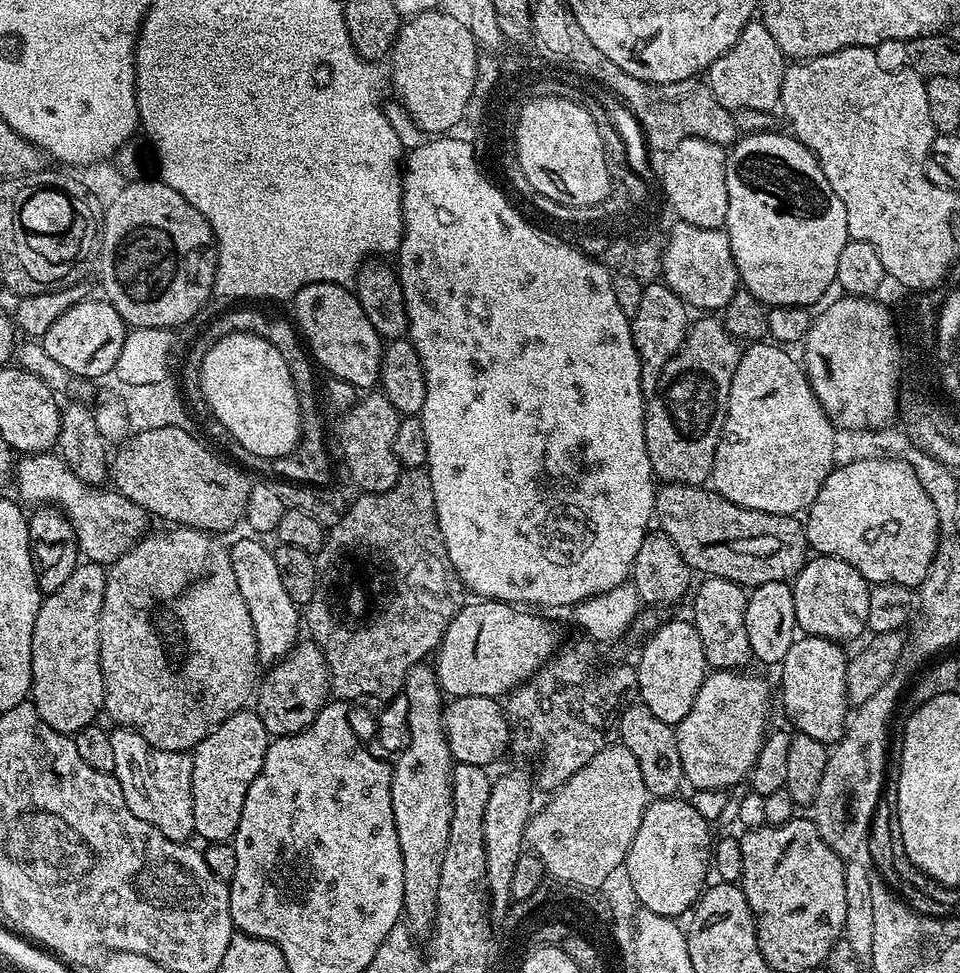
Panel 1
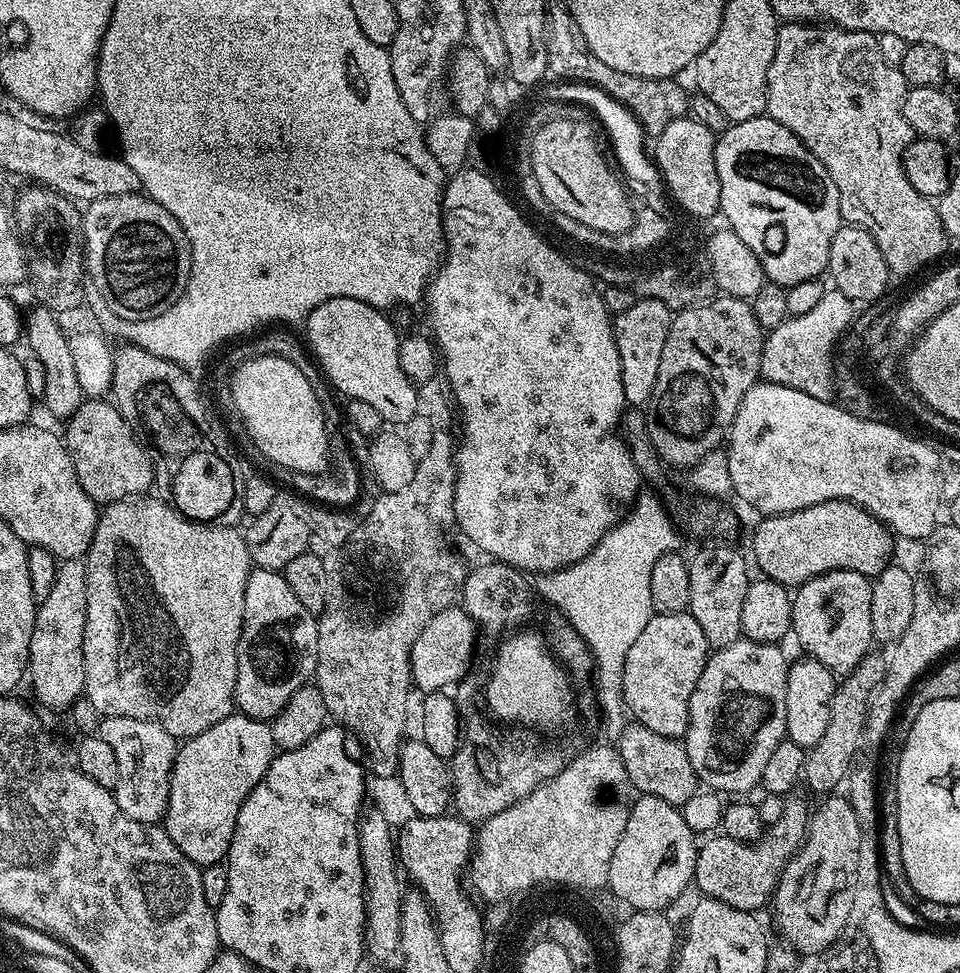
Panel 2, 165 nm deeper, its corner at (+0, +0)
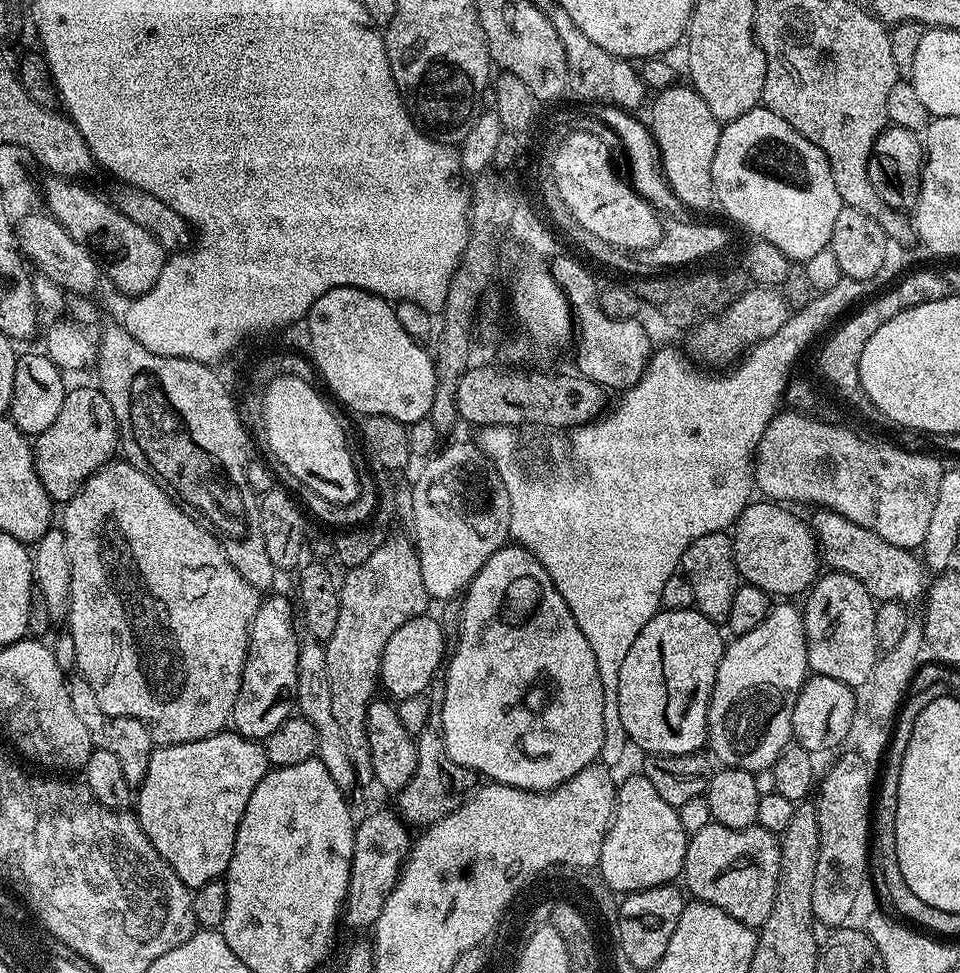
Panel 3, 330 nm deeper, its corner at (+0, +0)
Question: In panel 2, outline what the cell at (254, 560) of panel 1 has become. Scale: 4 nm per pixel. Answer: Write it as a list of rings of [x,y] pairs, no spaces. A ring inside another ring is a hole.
[[[253,567],[246,582],[244,629],[238,646],[235,707],[255,720],[271,721],[300,688],[316,675],[317,617],[302,602],[279,571]]]

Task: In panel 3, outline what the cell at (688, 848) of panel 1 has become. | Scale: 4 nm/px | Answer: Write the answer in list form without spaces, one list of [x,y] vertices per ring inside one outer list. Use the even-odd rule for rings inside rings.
[[[642,774],[628,776],[619,781],[616,790],[616,811],[612,813],[612,825],[608,827],[606,838],[602,842],[602,854],[598,865],[598,876],[617,894],[641,892],[659,884],[670,884],[684,871],[684,859],[687,854],[689,833],[682,830],[680,813],[672,807],[658,790],[654,790],[654,782]]]

